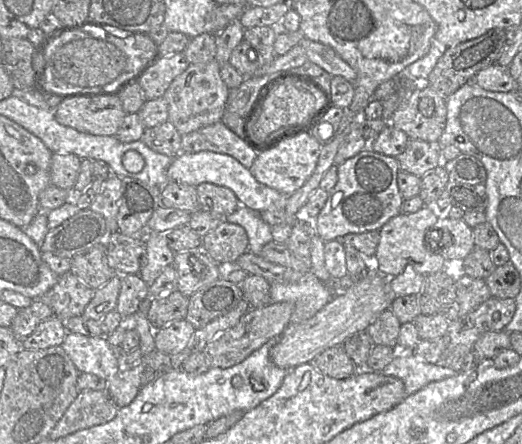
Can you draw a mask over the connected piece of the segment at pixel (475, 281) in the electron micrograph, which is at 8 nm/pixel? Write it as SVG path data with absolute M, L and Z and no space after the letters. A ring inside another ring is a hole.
M468 275L456 280L456 293L460 318L492 297L485 279L472 278Z

